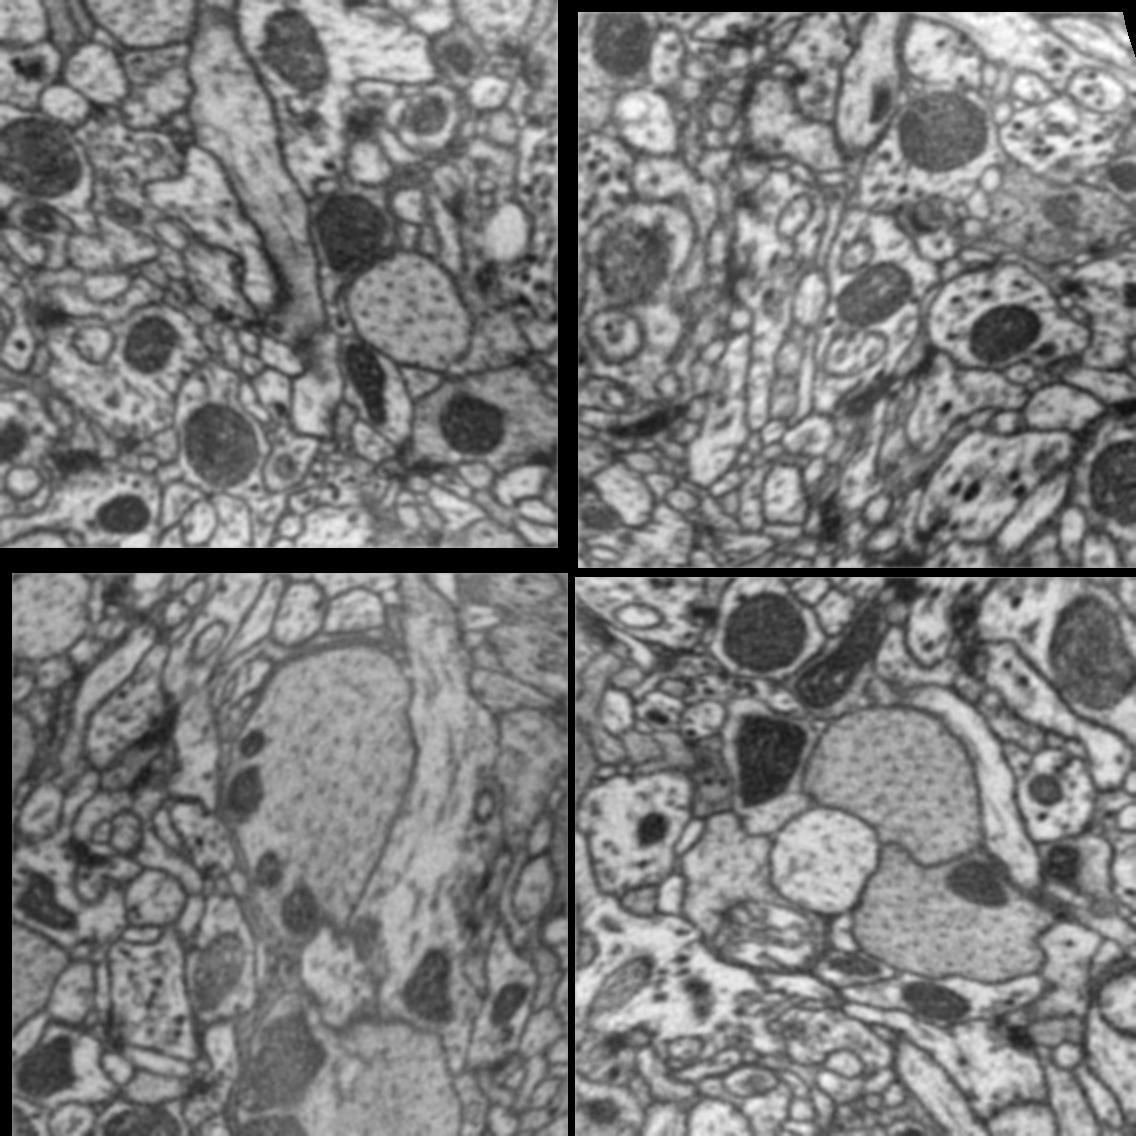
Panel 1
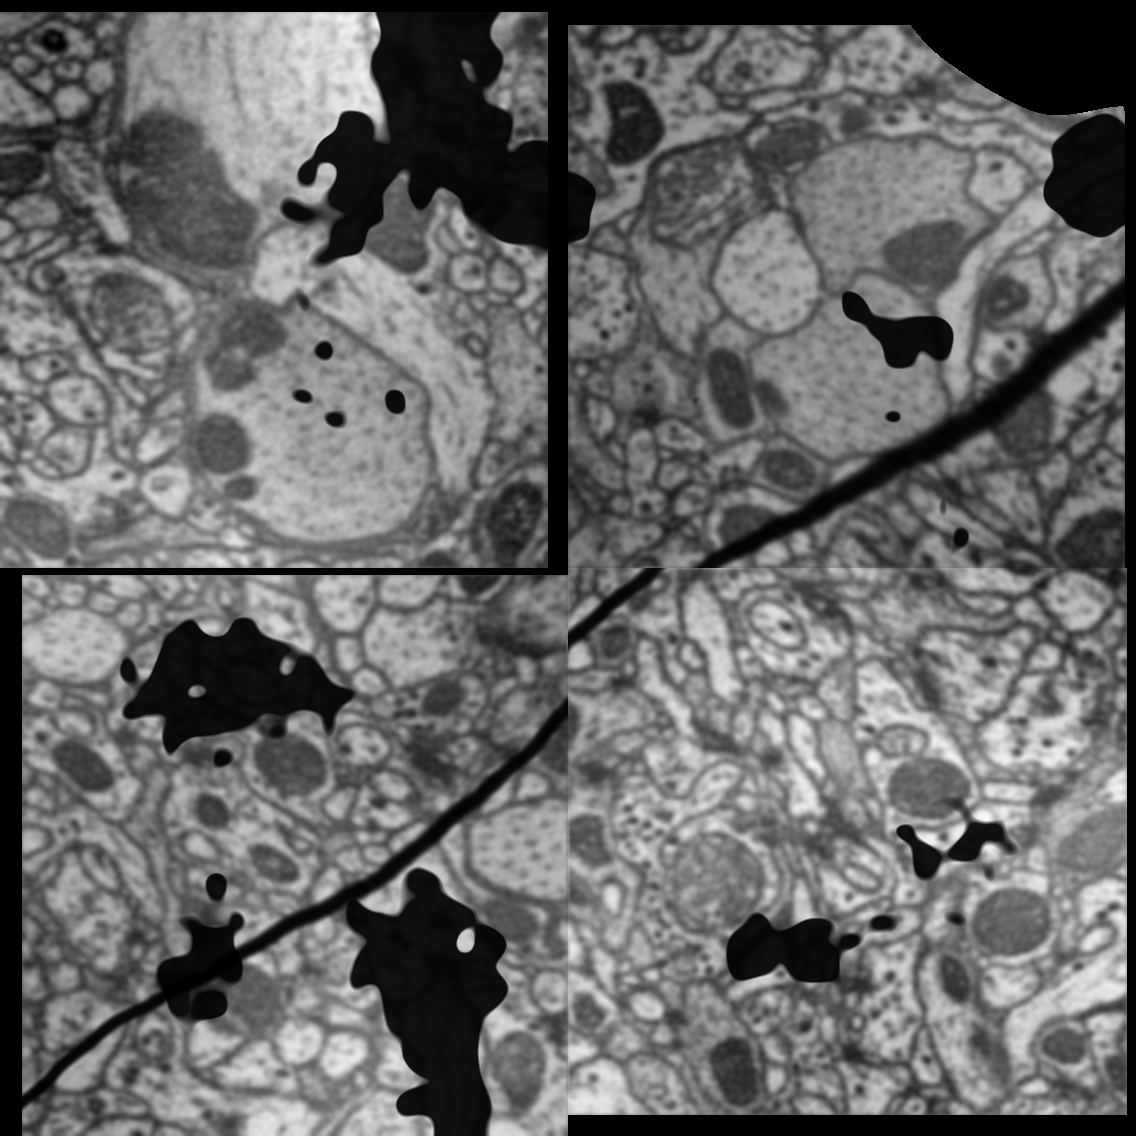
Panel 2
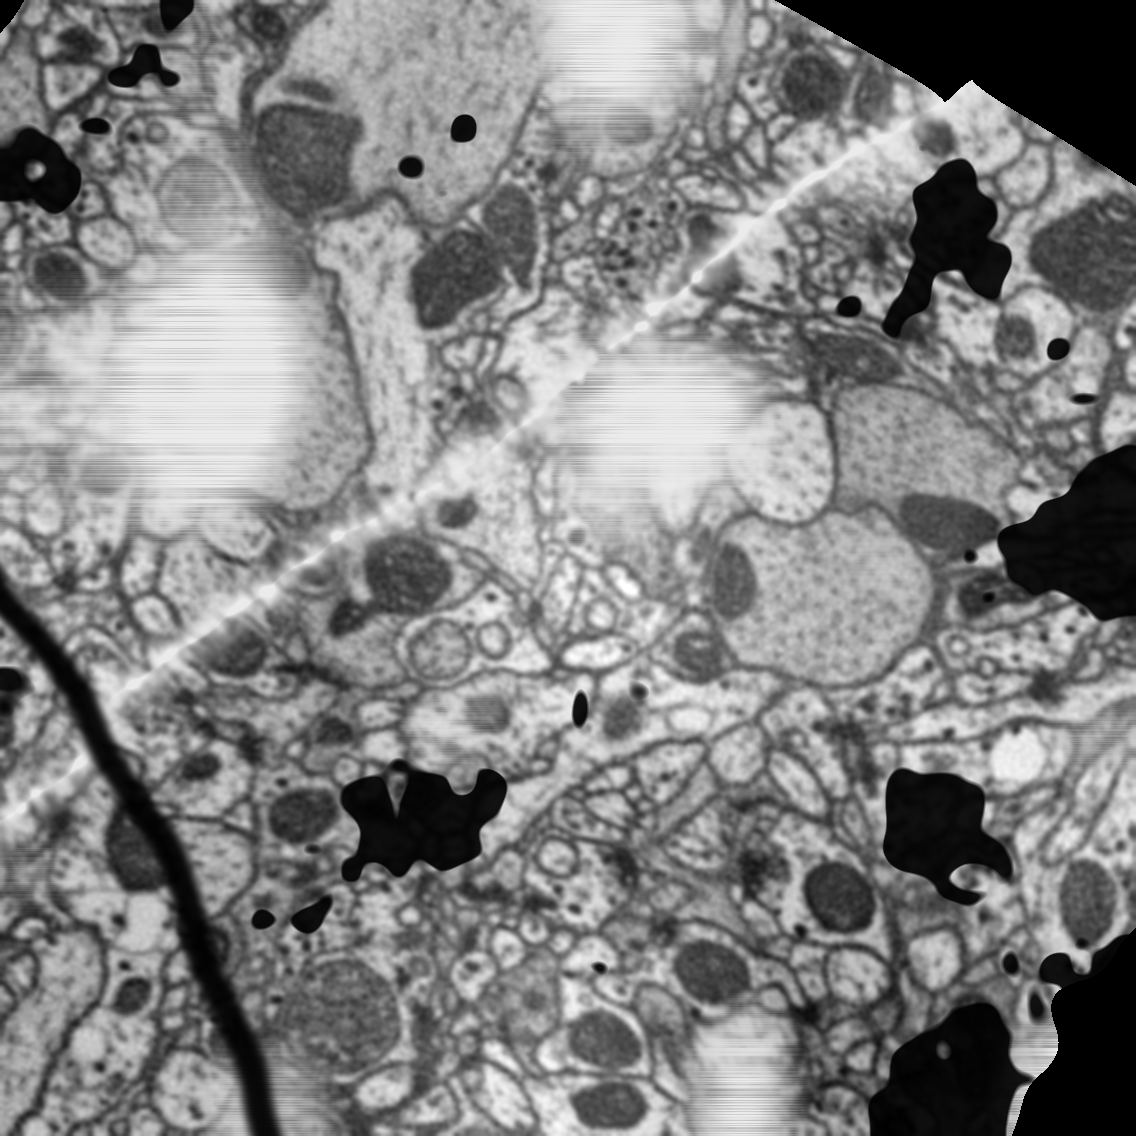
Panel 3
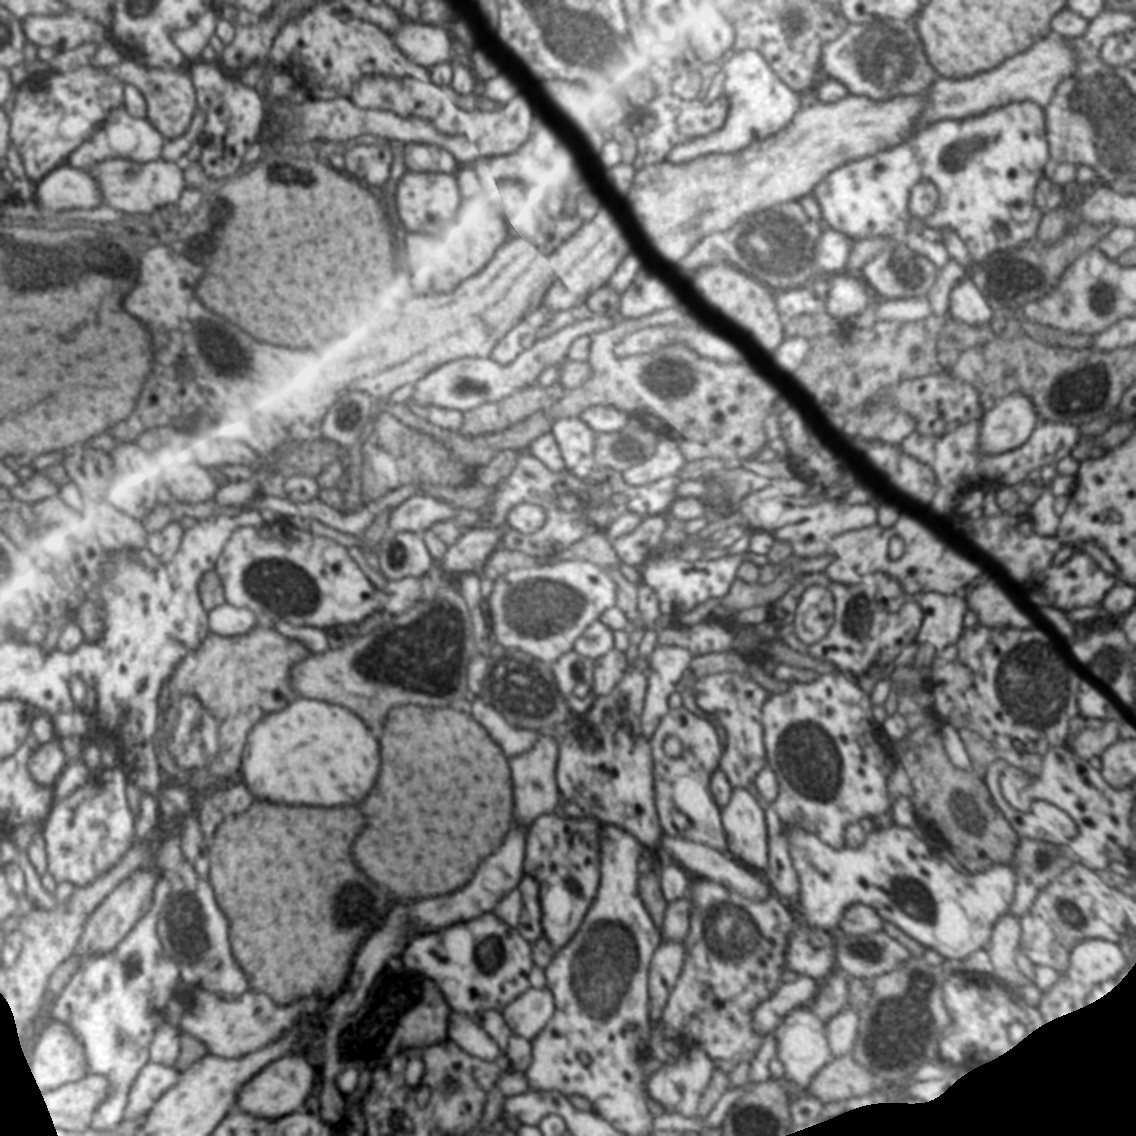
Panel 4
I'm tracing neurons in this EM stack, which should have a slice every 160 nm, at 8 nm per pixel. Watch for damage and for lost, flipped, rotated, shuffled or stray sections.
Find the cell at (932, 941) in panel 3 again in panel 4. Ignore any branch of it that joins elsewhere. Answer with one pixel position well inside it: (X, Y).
(811, 955)

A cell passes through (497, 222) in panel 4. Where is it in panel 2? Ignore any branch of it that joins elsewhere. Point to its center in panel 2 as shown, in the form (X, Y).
(412, 649)

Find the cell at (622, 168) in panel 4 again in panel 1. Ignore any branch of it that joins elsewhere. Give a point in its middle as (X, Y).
(282, 357)

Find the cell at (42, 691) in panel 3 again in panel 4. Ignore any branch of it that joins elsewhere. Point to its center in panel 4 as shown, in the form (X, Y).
(563, 9)

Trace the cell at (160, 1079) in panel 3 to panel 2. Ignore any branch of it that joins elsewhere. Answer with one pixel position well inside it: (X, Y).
(599, 1098)

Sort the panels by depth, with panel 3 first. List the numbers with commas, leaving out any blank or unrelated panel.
3, 2, 1, 4

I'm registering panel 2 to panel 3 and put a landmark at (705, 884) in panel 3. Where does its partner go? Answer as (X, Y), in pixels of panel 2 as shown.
(901, 586)

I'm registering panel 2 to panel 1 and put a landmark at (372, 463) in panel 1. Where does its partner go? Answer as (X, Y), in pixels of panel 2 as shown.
(473, 739)

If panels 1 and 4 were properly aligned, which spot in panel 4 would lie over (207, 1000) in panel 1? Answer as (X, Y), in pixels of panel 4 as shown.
(89, 167)

